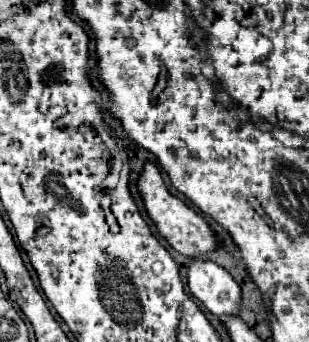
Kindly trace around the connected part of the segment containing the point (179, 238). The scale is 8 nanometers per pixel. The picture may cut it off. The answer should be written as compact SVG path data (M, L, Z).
M154 163L144 165L136 187L138 187L138 193L142 195L148 217L154 221L158 233L170 243L170 247L174 247L178 253L182 253L186 257L202 257L206 253L216 251L218 243L216 243L216 237L214 237L212 229L208 227L208 223L194 209L190 209L184 201L170 195L170 191L162 183L162 175Z

